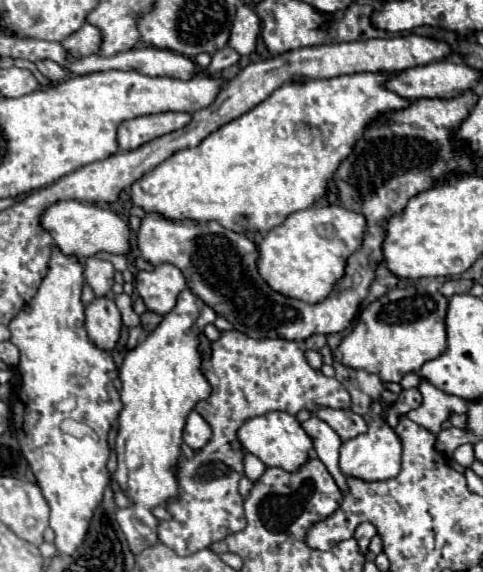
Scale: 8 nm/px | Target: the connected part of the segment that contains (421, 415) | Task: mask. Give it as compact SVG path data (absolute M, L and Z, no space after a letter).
M427 384L427 390L423 394L423 404L417 410L411 410L407 416L421 424L423 428L437 434L441 430L441 422L447 420L449 412L467 412L467 400L455 398L451 394L443 394L441 390L435 390L435 386Z

